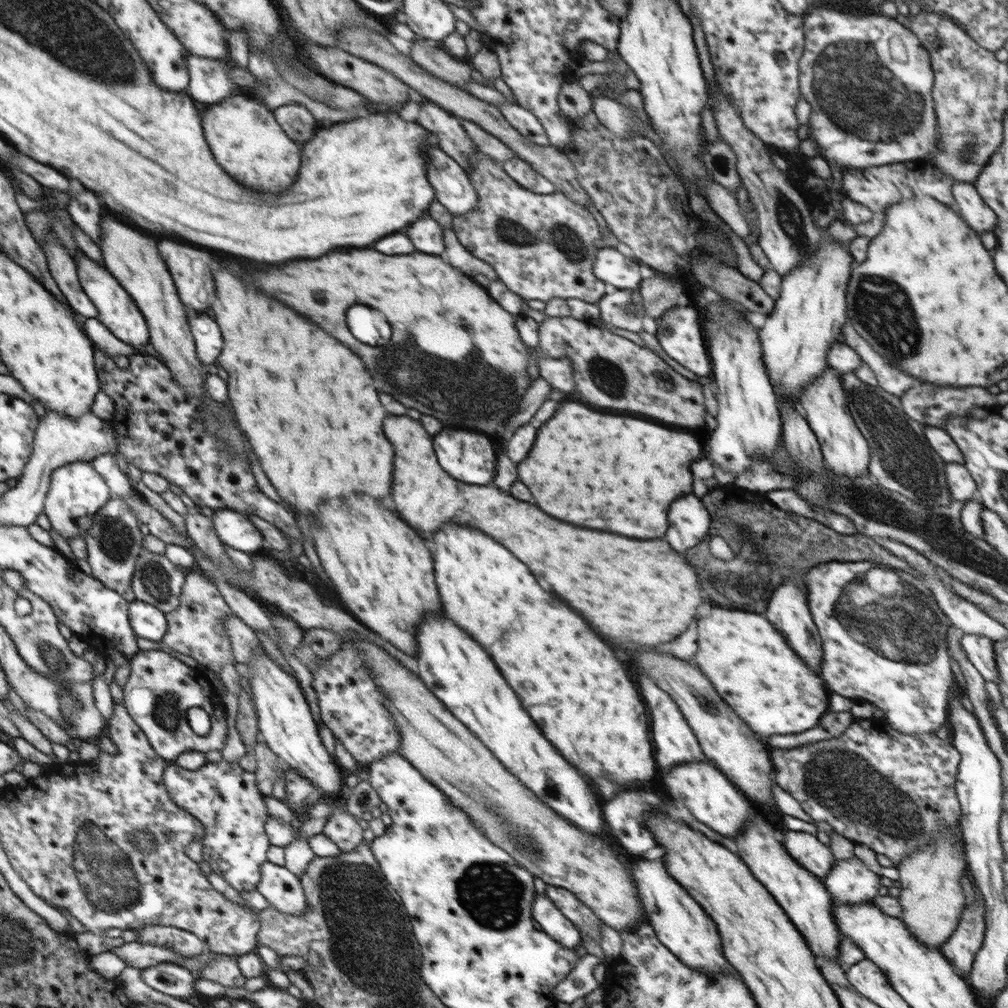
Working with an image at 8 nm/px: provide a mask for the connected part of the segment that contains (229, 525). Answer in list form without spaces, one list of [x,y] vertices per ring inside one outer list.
[[[218,509],[211,520],[221,543],[249,555],[263,552],[264,537],[248,519],[248,514]]]

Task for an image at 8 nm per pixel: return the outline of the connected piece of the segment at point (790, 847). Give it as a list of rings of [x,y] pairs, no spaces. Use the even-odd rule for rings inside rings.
[[[788,831],[786,836],[780,836],[780,842],[796,862],[799,862],[806,870],[809,870],[821,880],[826,878],[836,861],[831,848],[820,842],[816,835],[814,836],[808,832]]]

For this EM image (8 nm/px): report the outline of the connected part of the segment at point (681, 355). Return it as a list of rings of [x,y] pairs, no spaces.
[[[675,305],[669,308],[661,318],[657,319],[657,339],[660,346],[671,356],[678,364],[694,372],[696,376],[712,377],[713,364],[709,357],[707,340],[703,334],[701,314],[690,305],[679,307]]]

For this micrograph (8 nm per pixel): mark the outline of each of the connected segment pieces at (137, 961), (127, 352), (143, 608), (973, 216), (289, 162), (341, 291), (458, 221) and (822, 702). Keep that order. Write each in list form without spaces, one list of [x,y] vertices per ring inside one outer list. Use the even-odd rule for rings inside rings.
[[[137,940],[131,943],[124,943],[123,946],[114,948],[111,952],[120,957],[127,967],[134,967],[140,970],[156,966],[160,962],[179,964],[180,959],[191,959],[180,957],[178,952],[172,952],[166,947],[158,947],[149,942],[138,942]]]
[[[97,318],[85,319],[85,329],[87,332],[86,336],[91,340],[92,344],[103,350],[109,357],[113,358],[115,354],[123,354],[125,357],[129,357],[130,355],[140,353],[152,355],[163,362],[163,358],[159,356],[150,343],[143,350],[138,350],[116,338]]]
[[[136,600],[128,606],[129,624],[136,636],[159,642],[167,631],[165,613],[158,608]]]
[[[954,182],[954,200],[958,202],[958,212],[962,220],[976,232],[986,232],[996,226],[996,214],[984,204],[974,184]]]
[[[230,95],[202,114],[202,128],[216,162],[236,182],[258,192],[282,192],[288,190],[288,184],[294,184],[300,168],[300,144],[282,132],[263,102]]]
[[[346,248],[342,252],[332,252],[316,260],[292,260],[276,268],[264,266],[260,270],[248,268],[248,276],[256,288],[262,288],[262,292],[266,292],[268,296],[278,298],[280,302],[308,316],[336,340],[346,344],[356,356],[360,356],[364,366],[370,370],[372,384],[378,392],[386,392],[408,408],[442,420],[444,426],[494,434],[504,426],[506,418],[518,410],[524,390],[528,390],[532,384],[526,371],[530,347],[517,331],[515,320],[518,316],[500,306],[488,294],[486,287],[474,284],[468,276],[464,276],[460,270],[452,268],[438,256],[420,252],[408,256],[386,256],[376,250]],[[356,302],[384,312],[392,326],[392,338],[386,346],[372,348],[352,336],[346,326],[346,310]],[[418,352],[424,352],[424,360],[418,356]]]
[[[474,153],[469,164],[473,169],[466,171],[478,194],[477,205],[465,215],[452,218],[452,229],[460,244],[476,258],[490,264],[499,280],[526,301],[542,300],[546,303],[550,298],[577,298],[598,304],[605,295],[606,283],[598,280],[593,270],[595,252],[599,249],[594,242],[601,238],[601,232],[590,211],[559,191],[540,194],[524,188],[508,176],[499,162],[484,153]]]
[[[714,608],[708,616],[698,620],[698,646],[698,654],[694,656],[700,670],[710,678],[724,702],[728,702],[734,712],[760,736],[798,734],[810,730],[828,710],[828,694],[820,676],[816,676],[804,664],[804,660],[800,660],[800,656],[786,644],[782,634],[760,614]]]

